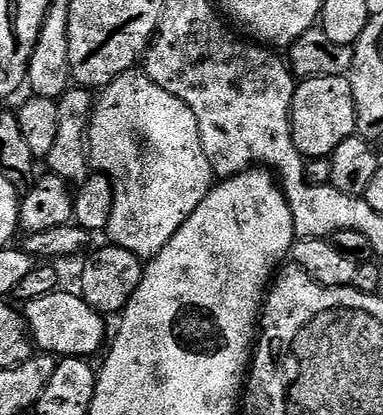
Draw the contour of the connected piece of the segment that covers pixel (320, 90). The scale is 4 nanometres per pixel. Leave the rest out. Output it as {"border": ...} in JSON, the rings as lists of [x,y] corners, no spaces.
{"border":[[[309,77],[296,86],[292,100],[292,138],[294,147],[306,159],[332,156],[342,139],[356,133],[356,108],[351,80],[343,77]]]}

